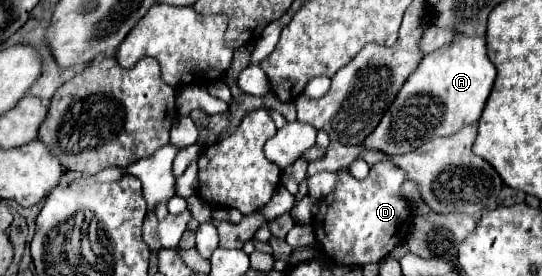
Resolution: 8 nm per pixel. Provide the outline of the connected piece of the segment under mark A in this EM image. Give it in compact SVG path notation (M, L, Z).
M456 34L448 46L442 46L422 58L418 68L396 94L376 130L364 140L362 148L396 156L406 154L436 136L452 136L462 126L478 122L494 78L496 68L486 56L486 40Z

